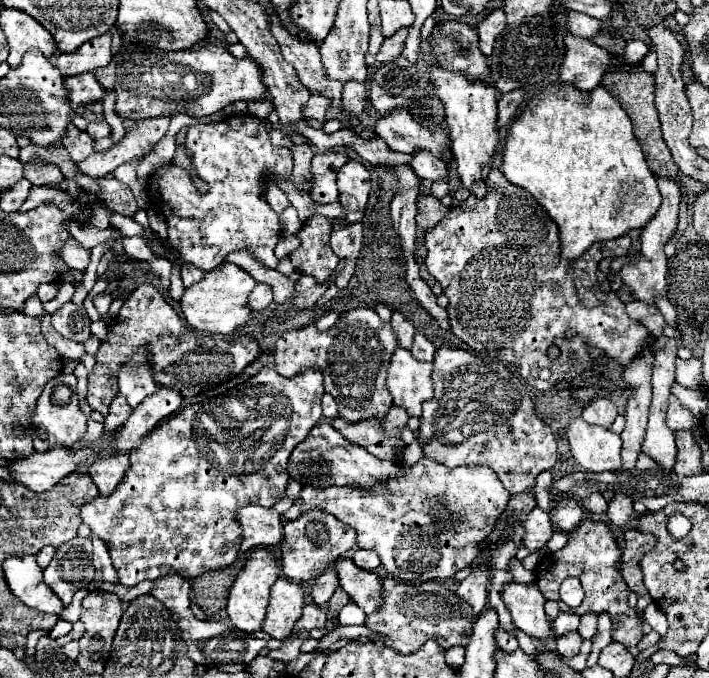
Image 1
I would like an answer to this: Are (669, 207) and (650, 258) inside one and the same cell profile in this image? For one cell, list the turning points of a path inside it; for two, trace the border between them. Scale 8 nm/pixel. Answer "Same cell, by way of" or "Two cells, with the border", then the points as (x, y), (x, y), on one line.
Same cell, by way of (653, 232)

